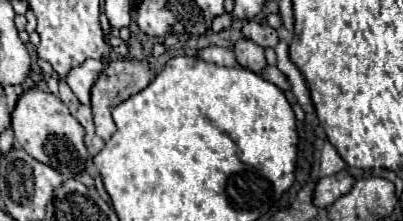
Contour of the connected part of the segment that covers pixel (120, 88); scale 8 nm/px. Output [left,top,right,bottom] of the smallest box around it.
[92,58,154,140]

